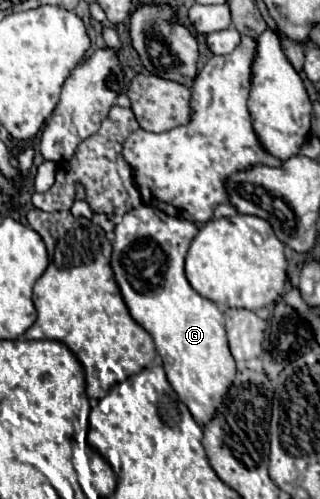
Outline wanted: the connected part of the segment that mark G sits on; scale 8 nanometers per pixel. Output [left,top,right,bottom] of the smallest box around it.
[111,206,235,426]

